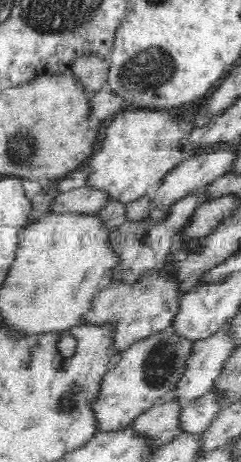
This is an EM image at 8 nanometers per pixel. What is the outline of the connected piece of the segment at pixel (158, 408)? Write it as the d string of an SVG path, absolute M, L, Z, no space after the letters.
M172 395L145 410L130 426L139 433L149 435L155 445L163 446L183 433L183 423L181 423L183 409L183 403Z

